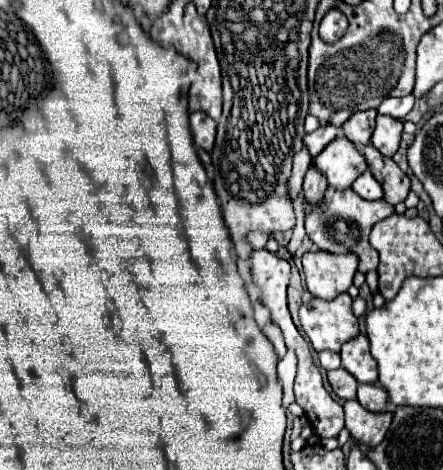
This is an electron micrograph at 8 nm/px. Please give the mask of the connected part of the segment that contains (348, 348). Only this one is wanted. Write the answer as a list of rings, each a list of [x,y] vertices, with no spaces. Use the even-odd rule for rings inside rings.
[[[358,334],[342,346],[342,366],[360,382],[374,384],[378,382],[378,366],[370,354],[366,334]]]

